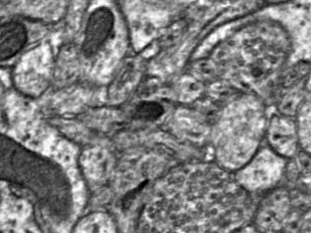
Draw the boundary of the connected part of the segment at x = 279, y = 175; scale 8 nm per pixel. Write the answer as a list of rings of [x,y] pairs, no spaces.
[[[264,143],[251,161],[234,172],[237,183],[251,194],[264,195],[285,181],[288,159]]]

